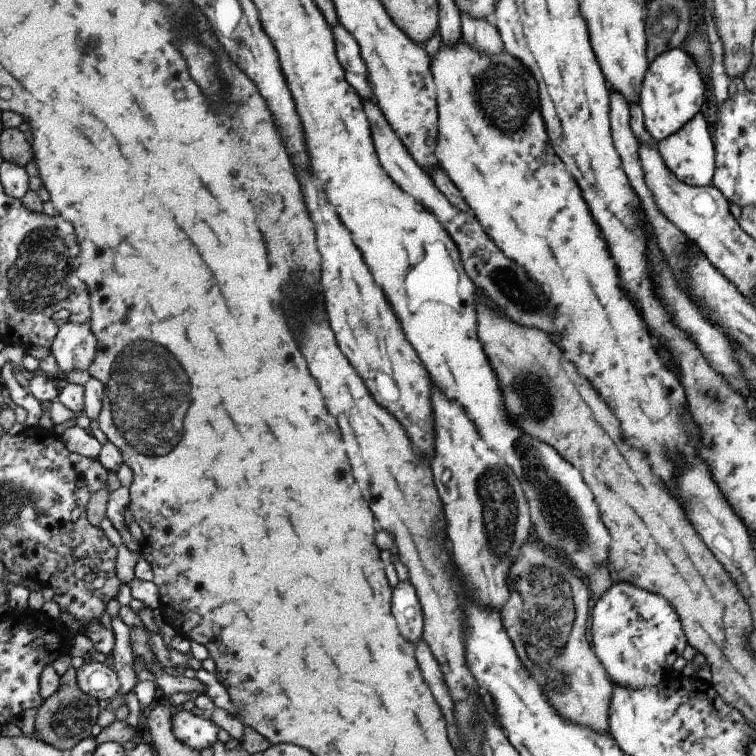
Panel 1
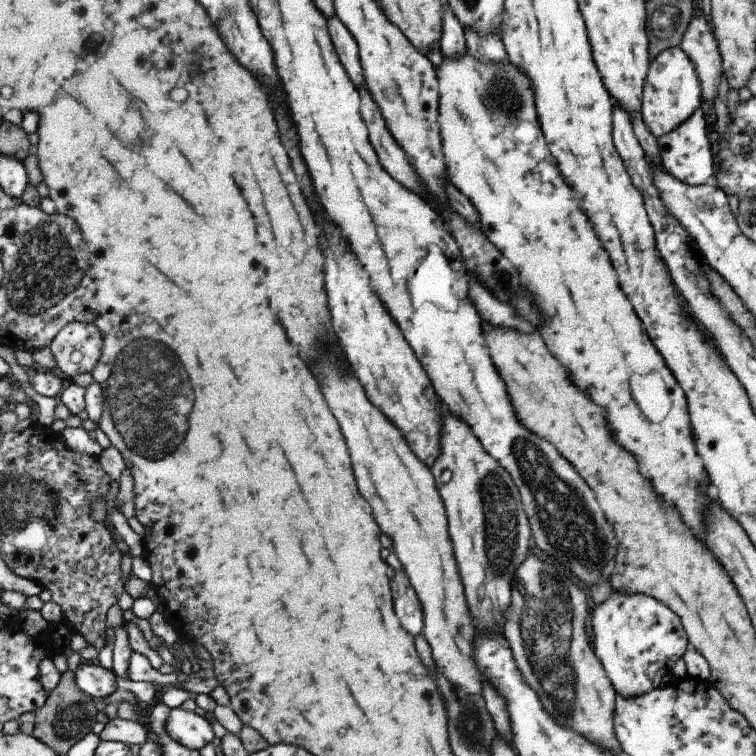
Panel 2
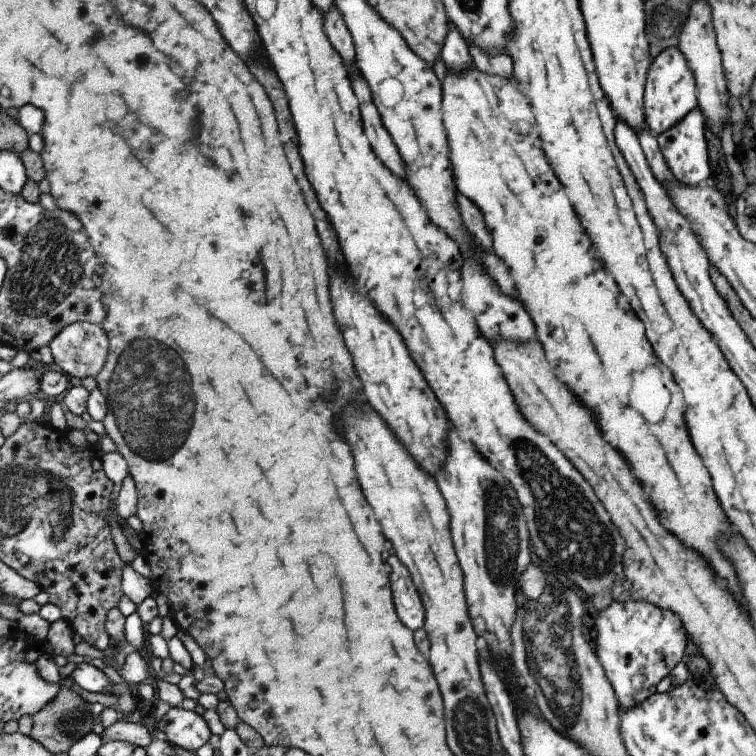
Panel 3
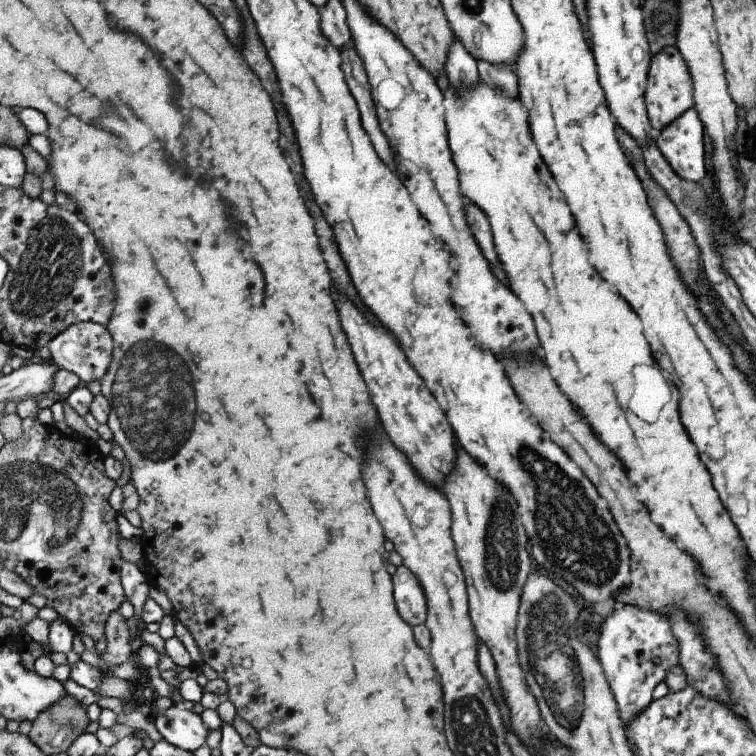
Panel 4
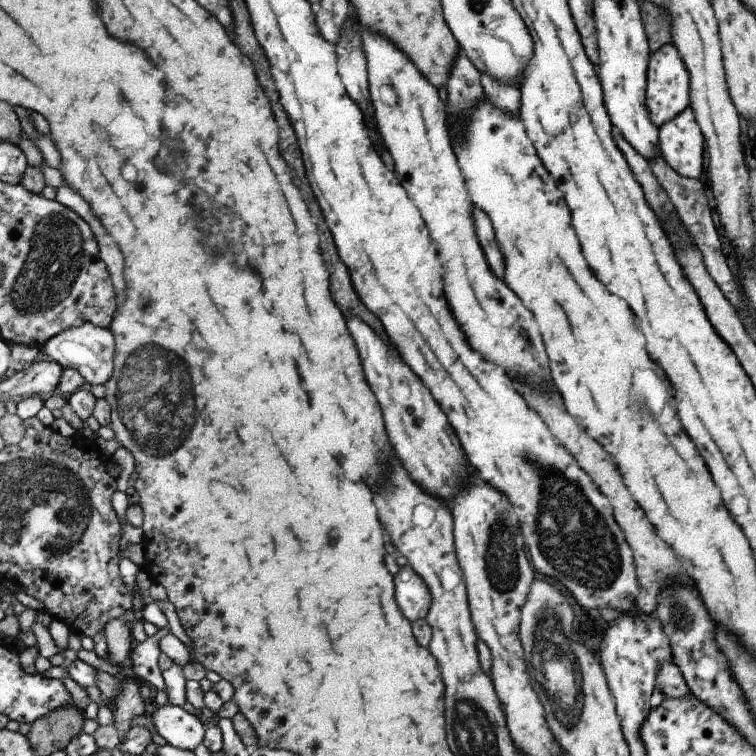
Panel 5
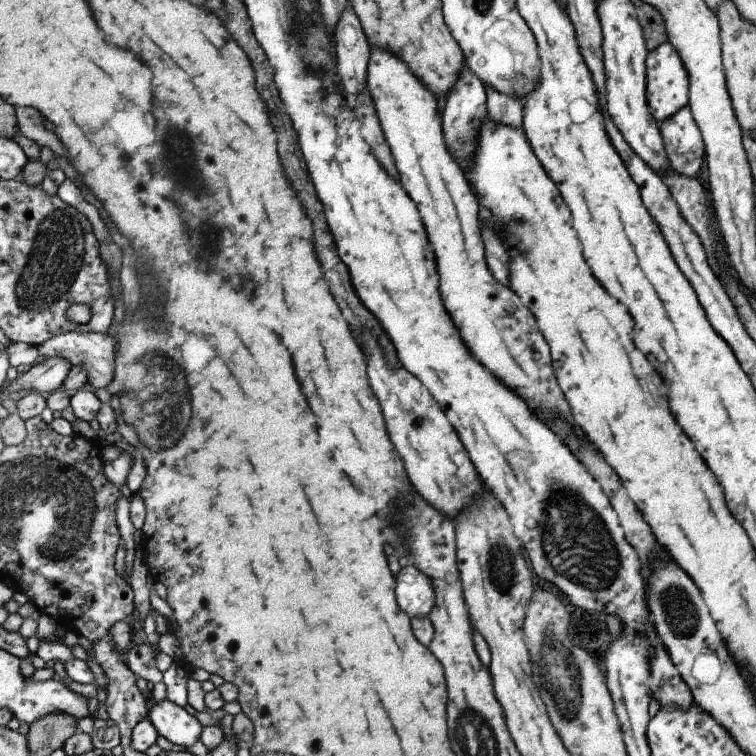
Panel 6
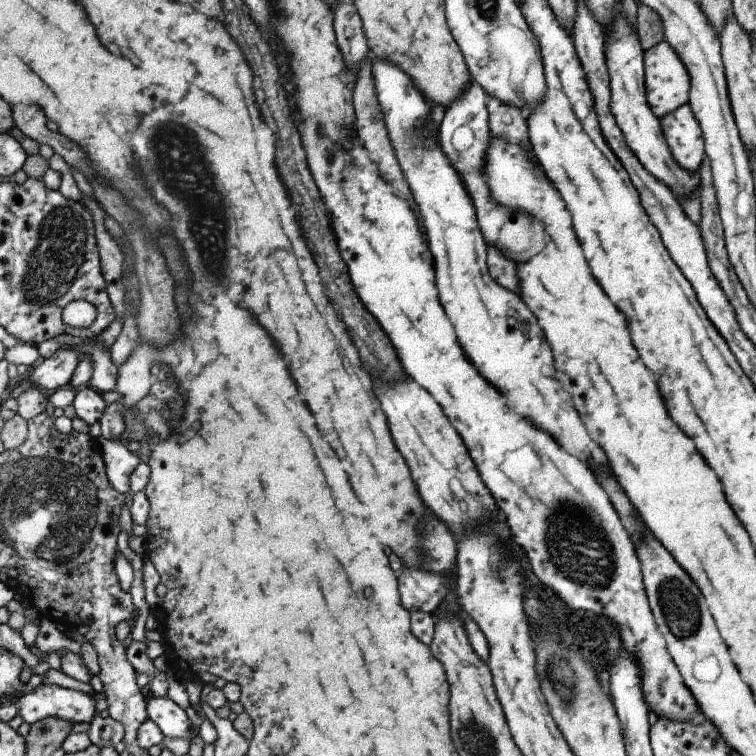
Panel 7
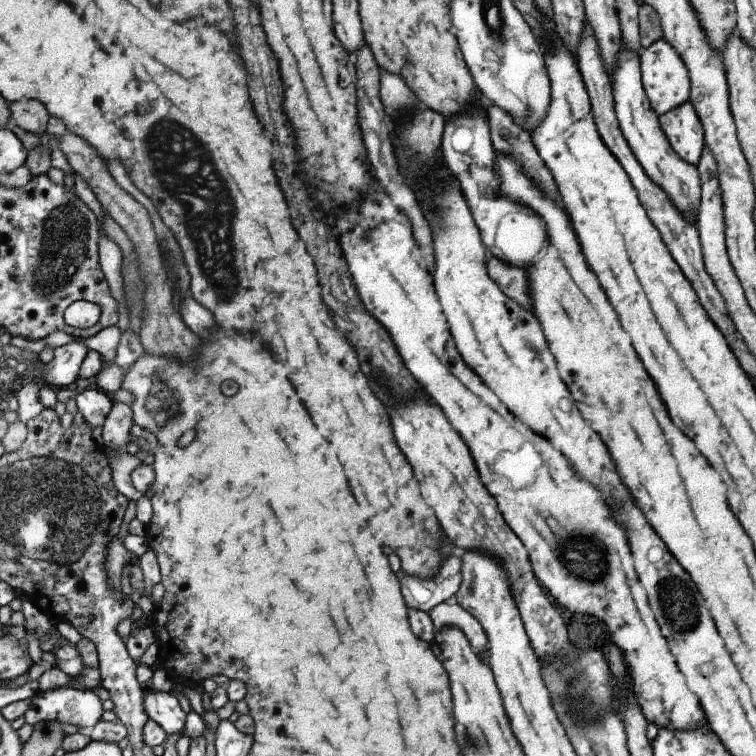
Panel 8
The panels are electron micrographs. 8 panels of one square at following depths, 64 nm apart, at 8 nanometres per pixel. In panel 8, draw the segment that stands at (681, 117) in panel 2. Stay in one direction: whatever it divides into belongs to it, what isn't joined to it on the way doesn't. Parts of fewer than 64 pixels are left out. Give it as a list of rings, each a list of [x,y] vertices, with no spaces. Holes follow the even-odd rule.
[[[663,38],[653,42],[649,48],[639,50],[639,68],[641,68],[641,84],[647,94],[647,100],[657,116],[669,112],[671,108],[677,108],[685,102],[689,102],[691,94],[691,80],[687,74],[687,68],[683,60],[679,58],[677,50]]]

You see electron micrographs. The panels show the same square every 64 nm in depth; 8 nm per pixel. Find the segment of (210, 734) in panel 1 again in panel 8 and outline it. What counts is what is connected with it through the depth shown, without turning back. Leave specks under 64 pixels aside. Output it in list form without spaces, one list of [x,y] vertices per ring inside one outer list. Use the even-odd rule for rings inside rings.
[[[149,688],[145,706],[151,720],[157,720],[157,724],[161,724],[169,734],[183,732],[187,712],[183,710],[179,696],[175,696],[173,692],[155,692]]]

